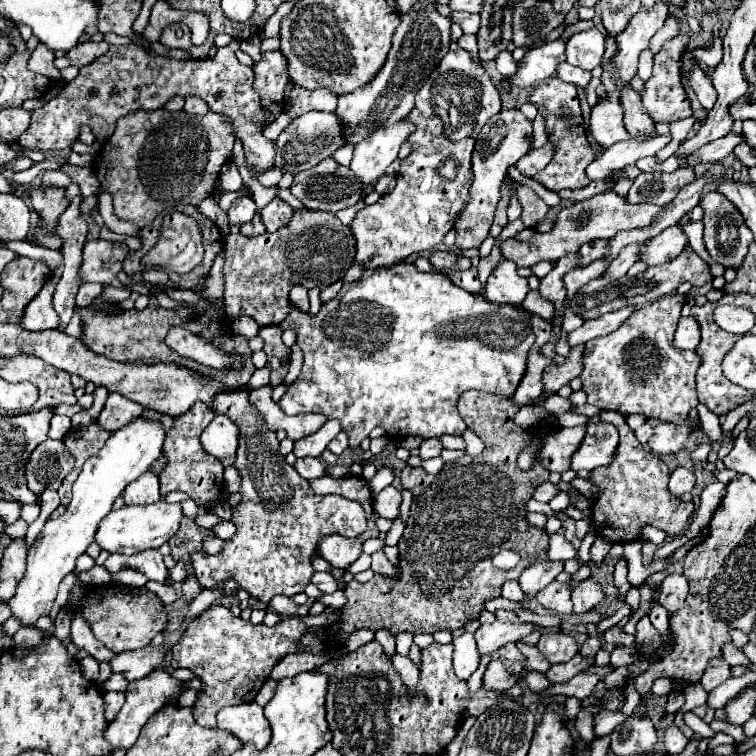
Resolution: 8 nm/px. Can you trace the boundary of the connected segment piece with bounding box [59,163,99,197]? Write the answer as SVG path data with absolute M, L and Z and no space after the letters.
M65 163L59 169L63 173L67 173L75 185L79 185L81 197L89 197L89 195L95 195L99 191L99 181L97 181L97 177L95 177L91 167L75 167L71 163Z

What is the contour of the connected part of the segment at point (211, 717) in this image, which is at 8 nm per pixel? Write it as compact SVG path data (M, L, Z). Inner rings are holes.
M211 605L195 617L179 643L171 649L173 667L191 669L205 685L193 705L195 719L203 727L215 727L215 715L219 709L253 701L277 661L289 653L297 653L297 639L305 633L305 629L305 623L297 617L287 617L275 627L253 625L235 617L231 609L223 605Z

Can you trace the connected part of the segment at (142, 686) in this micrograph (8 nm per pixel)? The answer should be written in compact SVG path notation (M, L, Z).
M155 669L153 673L145 675L143 679L137 679L133 683L129 683L129 687L125 691L125 697L127 697L125 705L121 707L121 711L117 713L117 717L107 725L107 729L103 733L105 741L111 743L113 751L115 749L129 749L137 741L137 737L141 733L141 727L147 723L147 719L155 711L159 711L161 705L165 705L173 697L179 697L183 691L185 691L185 683L177 681L175 677L171 677L165 669Z

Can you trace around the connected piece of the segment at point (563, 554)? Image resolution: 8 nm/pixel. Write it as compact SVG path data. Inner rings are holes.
M551 533L549 539L551 539L549 551L547 551L549 559L555 559L557 561L557 559L573 559L575 557L575 547L569 541L565 541L563 535Z

